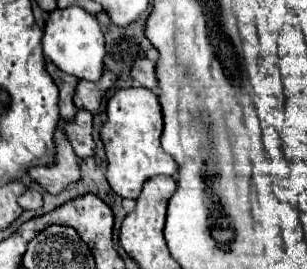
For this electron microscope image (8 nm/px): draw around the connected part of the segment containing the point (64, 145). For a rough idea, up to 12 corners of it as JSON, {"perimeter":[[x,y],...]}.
{"perimeter":[[61,128],[55,130],[53,164],[29,174],[49,194],[77,182],[77,154]]}

